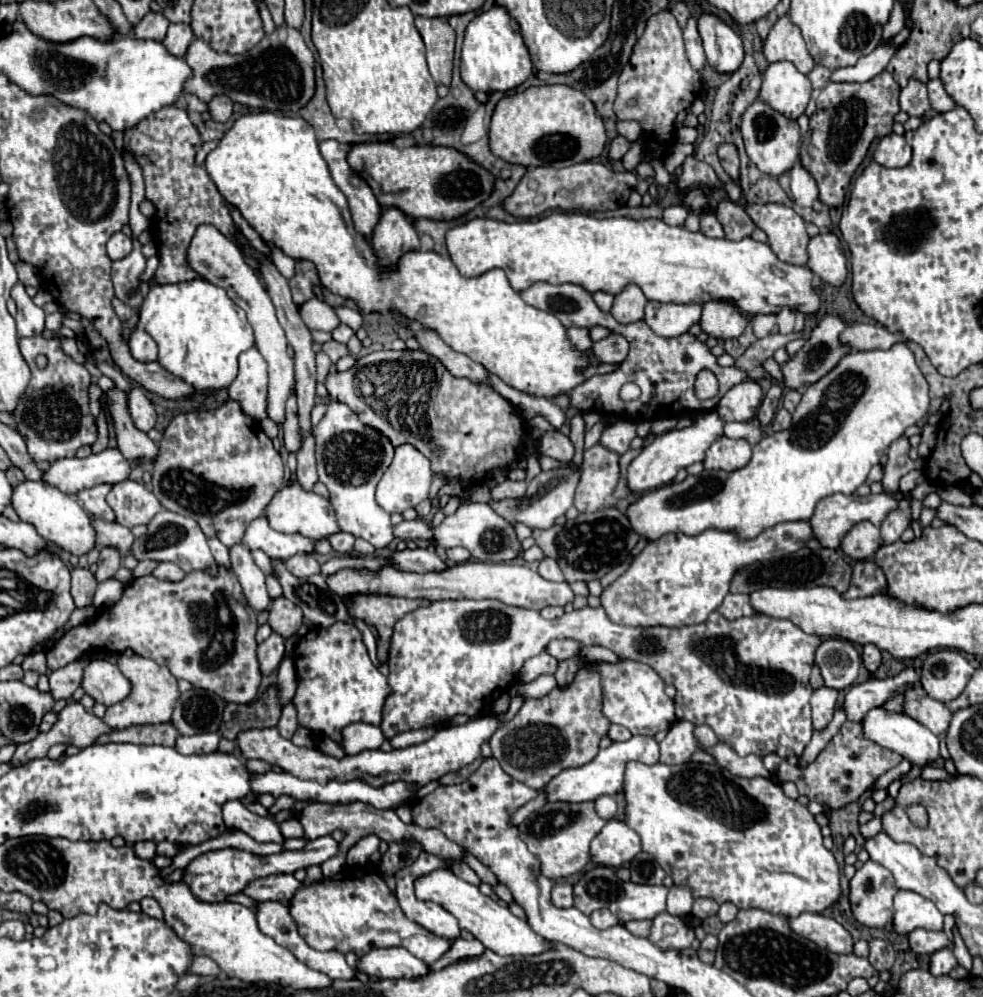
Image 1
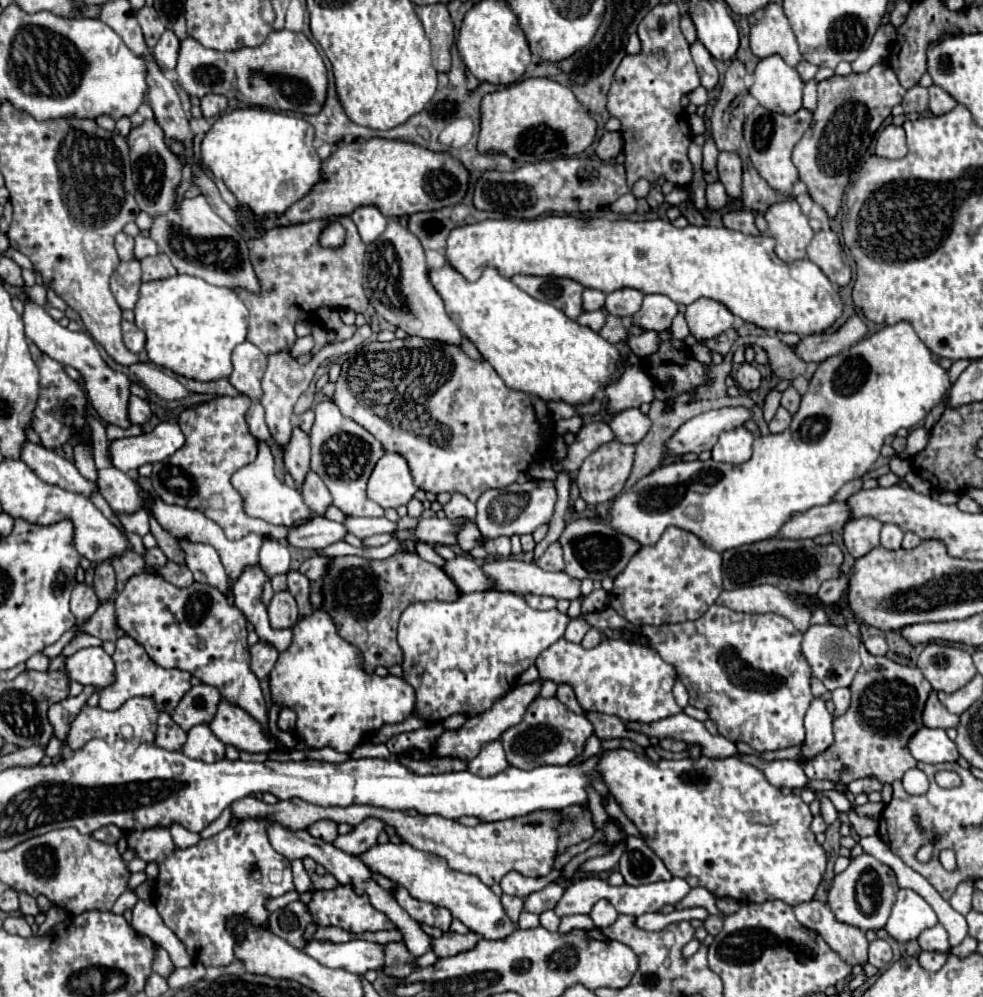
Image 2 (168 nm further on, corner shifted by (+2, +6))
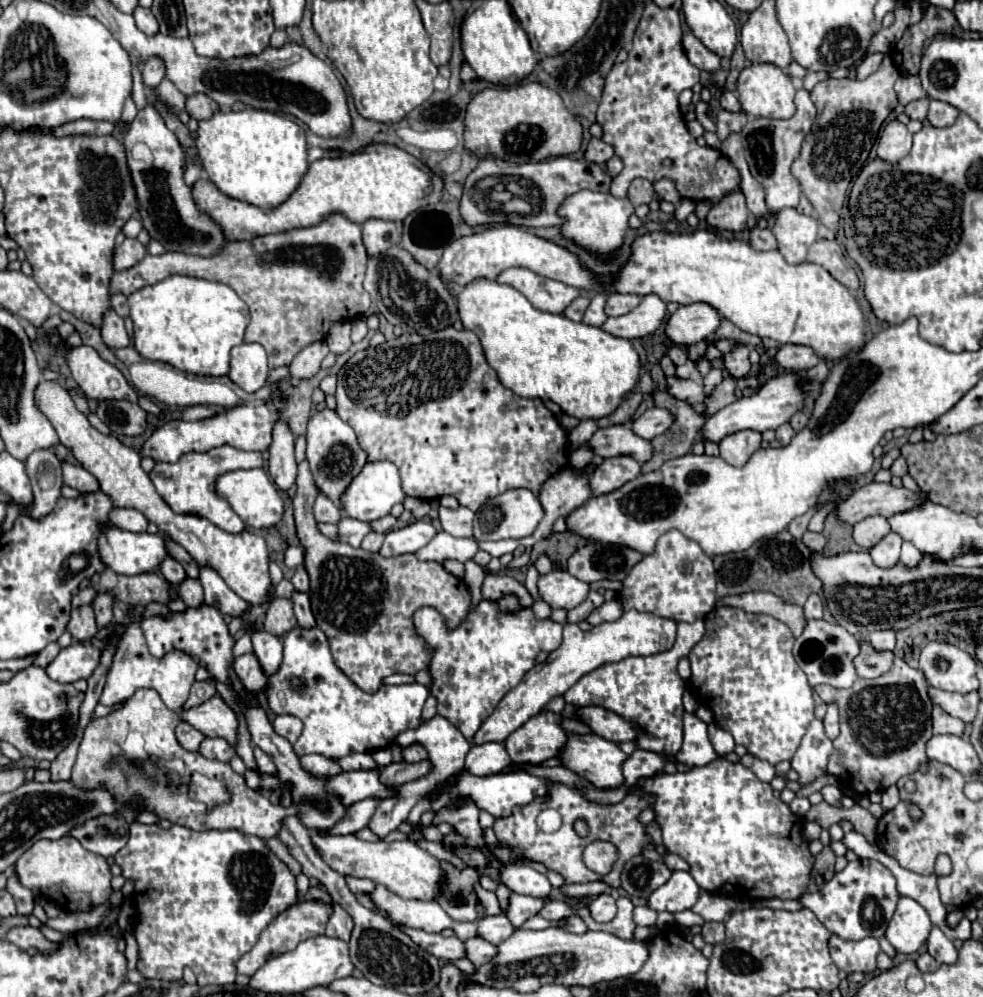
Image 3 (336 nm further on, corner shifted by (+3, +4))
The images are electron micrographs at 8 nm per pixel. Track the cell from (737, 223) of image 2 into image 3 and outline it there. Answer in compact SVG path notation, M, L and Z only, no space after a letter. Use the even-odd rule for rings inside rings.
M754 226L750 230L750 244L756 250L774 250L776 248L776 238L774 238L774 234L768 228L762 230L762 228Z

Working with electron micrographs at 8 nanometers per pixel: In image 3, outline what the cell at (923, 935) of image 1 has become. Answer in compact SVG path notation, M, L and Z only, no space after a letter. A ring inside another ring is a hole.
M936 926L932 928L932 932L928 936L926 948L928 948L928 954L932 958L936 958L936 962L940 962L940 964L952 964L958 958L958 952L956 952L952 940L948 940L944 936L944 932L940 928L936 928Z

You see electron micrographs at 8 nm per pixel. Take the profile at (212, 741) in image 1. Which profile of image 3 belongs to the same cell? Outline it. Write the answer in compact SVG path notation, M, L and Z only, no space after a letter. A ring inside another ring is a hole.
M204 738L198 752L204 756L204 758L210 758L210 760L220 760L220 762L228 762L234 754L234 748L228 746L228 742L224 742L222 738Z

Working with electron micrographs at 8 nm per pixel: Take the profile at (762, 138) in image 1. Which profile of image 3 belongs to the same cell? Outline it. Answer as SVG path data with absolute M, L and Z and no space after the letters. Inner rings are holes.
M798 90L796 98L796 114L788 120L776 120L776 118L750 118L746 126L742 128L742 146L746 152L746 162L750 166L752 176L762 184L766 192L766 206L770 212L782 210L786 206L798 206L800 198L800 184L792 176L790 166L800 154L800 144L804 136L810 132L812 122L816 118L814 106L810 106L810 98L806 90Z

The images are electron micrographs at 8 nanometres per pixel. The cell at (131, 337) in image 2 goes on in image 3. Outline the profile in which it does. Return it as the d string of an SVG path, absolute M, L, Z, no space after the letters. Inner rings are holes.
M110 310L104 318L104 324L100 328L102 332L102 340L110 346L110 348L126 348L132 344L126 328L124 328L124 320L114 312Z

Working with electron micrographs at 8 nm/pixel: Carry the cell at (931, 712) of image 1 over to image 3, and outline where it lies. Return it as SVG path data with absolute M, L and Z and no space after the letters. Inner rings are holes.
M934 706L934 710L932 710L932 732L934 734L954 734L954 736L962 736L964 722L960 722L958 718L952 718L940 706Z

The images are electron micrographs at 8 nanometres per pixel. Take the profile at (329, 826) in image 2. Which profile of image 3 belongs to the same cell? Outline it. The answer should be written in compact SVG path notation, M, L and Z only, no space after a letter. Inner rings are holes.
M366 798L364 802L356 802L350 808L346 808L346 814L332 828L328 828L328 830L316 830L314 828L312 832L316 832L316 834L332 834L332 836L334 834L340 836L340 834L358 832L358 830L366 828L368 818L372 816L372 810L376 810L376 806L378 806L378 802L372 802L372 798Z

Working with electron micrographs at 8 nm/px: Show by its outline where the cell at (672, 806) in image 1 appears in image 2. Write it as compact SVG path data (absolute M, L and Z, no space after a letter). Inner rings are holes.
M625 748L603 750L599 756L601 778L611 796L641 830L649 848L653 848L673 876L685 878L691 886L707 888L715 898L733 898L737 902L781 900L789 906L797 906L813 900L827 866L827 856L809 828L813 820L809 806L799 796L783 794L769 784L759 768L735 756L725 760L701 756L697 760L653 762L649 756Z

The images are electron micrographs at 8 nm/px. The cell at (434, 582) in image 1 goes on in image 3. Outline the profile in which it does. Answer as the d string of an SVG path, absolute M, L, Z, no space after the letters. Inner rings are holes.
M552 570L538 578L538 594L550 608L572 610L588 596L588 584L570 576L566 570Z

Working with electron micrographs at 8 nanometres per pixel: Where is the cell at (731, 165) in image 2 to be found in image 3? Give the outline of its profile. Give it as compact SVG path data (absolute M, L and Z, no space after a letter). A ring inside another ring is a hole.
M734 190L730 194L726 194L716 206L712 206L712 210L708 212L706 220L710 226L718 228L718 230L744 230L746 222L748 222L748 208L746 208L746 198L742 194L742 190Z

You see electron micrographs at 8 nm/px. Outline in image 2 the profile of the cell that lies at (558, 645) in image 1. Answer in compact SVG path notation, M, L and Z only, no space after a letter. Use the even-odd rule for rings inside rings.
M579 616L579 618L575 618L575 620L569 622L567 632L565 632L565 640L581 644L581 640L583 640L583 636L585 636L587 630L589 630L589 624L585 624L585 618Z

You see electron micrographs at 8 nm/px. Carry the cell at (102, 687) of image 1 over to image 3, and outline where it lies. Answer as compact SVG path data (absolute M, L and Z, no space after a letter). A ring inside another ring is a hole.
M70 644L62 648L60 654L48 664L46 674L56 682L76 682L80 678L90 678L100 666L102 652L90 644Z

